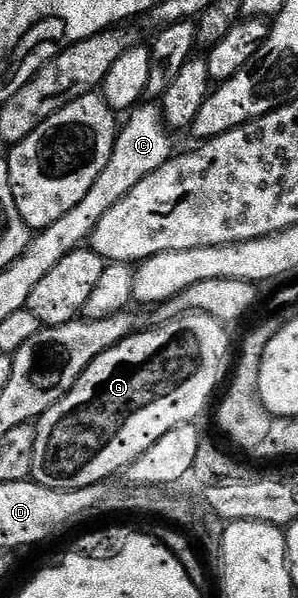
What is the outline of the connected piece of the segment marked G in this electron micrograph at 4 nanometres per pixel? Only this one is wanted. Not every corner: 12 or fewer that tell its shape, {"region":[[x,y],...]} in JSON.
{"region":[[185,313],[104,350],[34,431],[30,477],[101,485],[197,422],[227,326]]}

